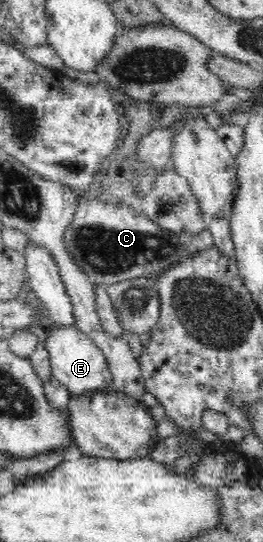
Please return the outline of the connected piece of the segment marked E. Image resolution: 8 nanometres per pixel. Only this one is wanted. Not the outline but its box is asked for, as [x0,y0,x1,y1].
[43,325,113,395]

